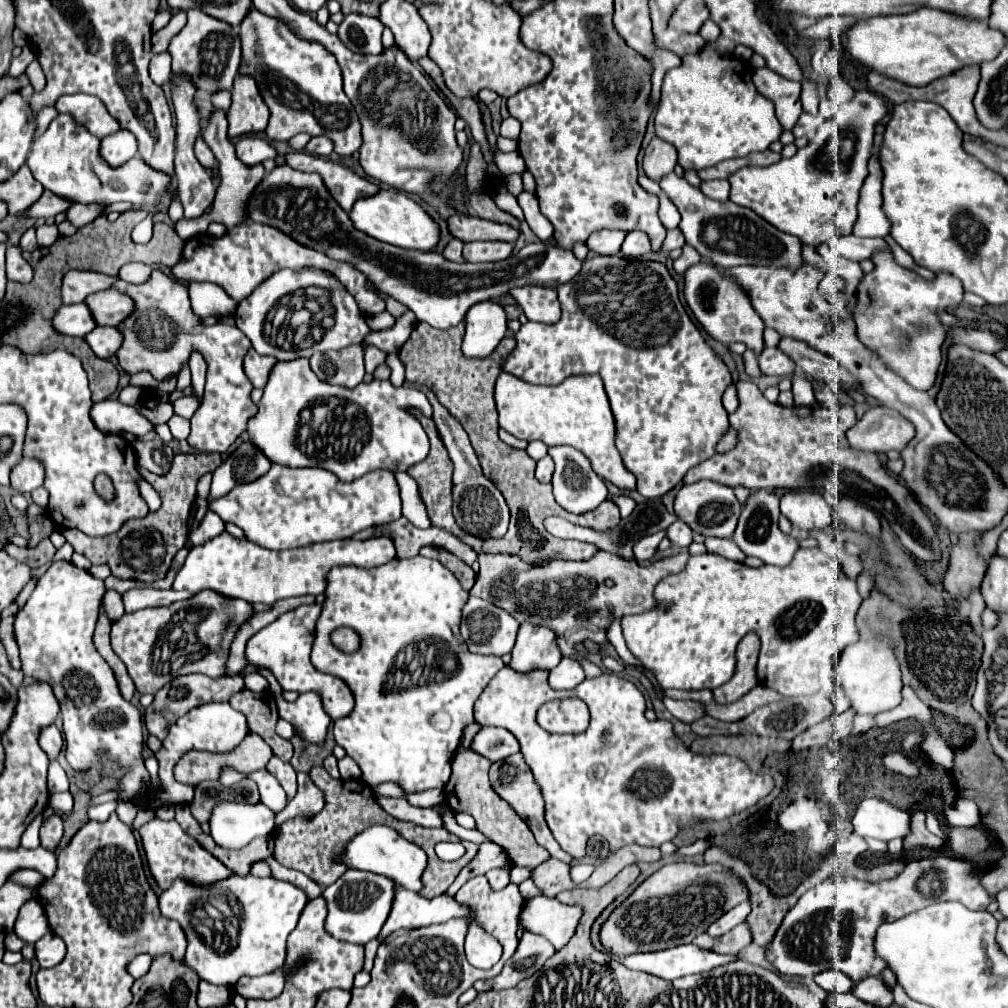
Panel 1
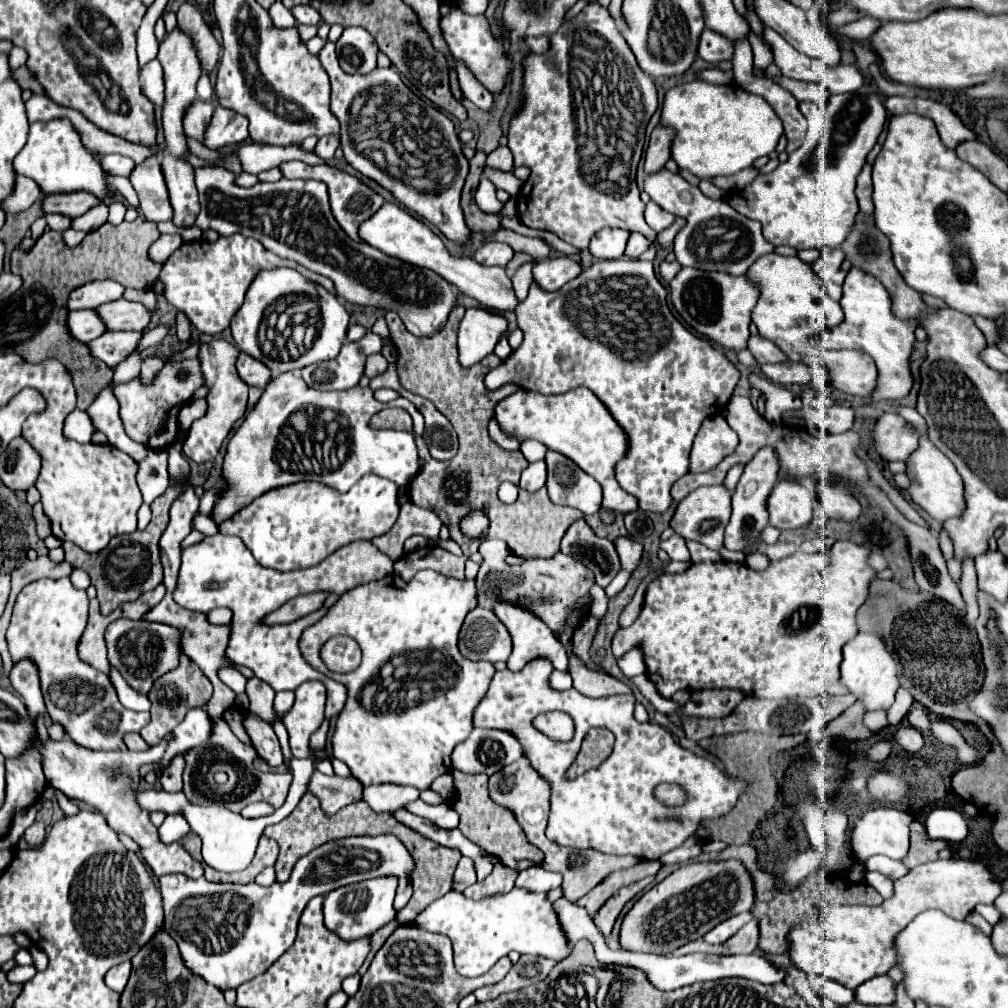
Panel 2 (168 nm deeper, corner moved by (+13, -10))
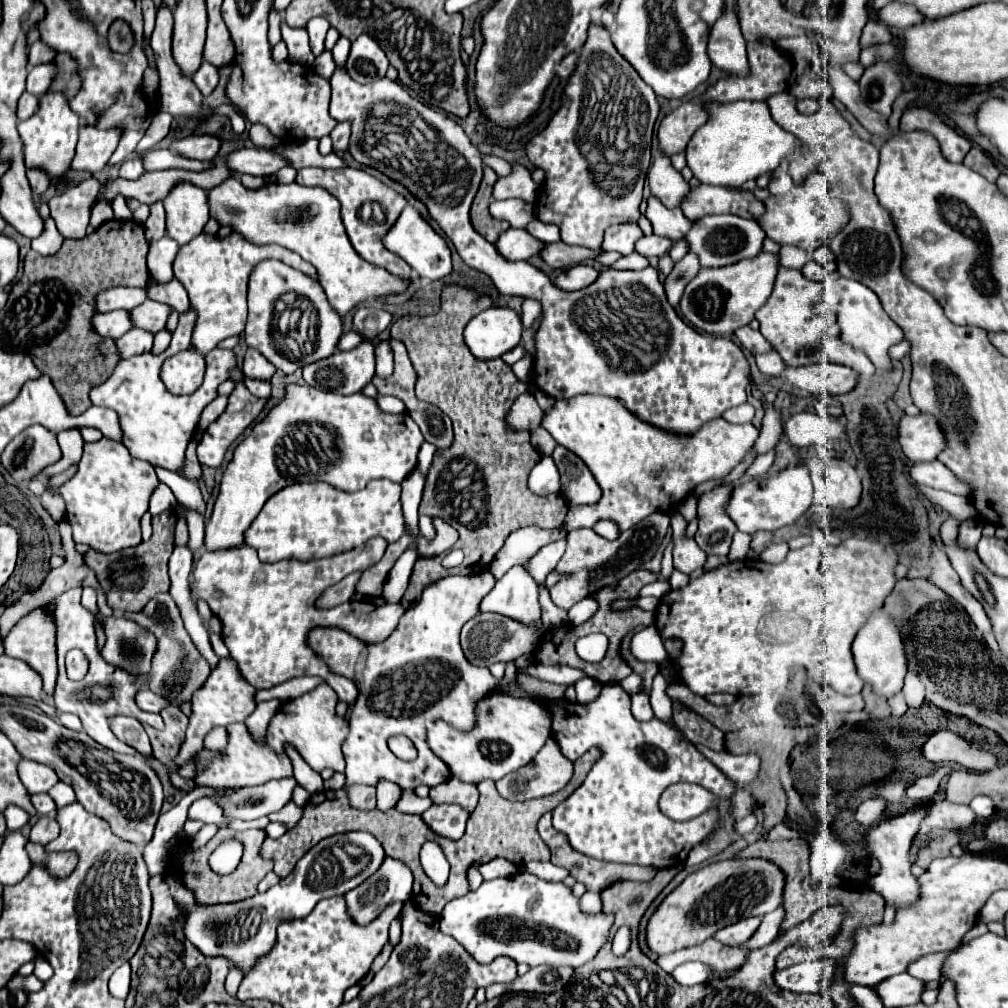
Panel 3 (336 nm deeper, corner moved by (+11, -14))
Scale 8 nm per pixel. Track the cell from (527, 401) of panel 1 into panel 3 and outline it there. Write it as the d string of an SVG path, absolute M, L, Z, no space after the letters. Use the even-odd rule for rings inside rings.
M592 394L556 400L554 406L544 412L542 428L550 432L556 444L586 462L604 494L598 504L569 507L564 522L566 530L612 520L622 532L652 512L668 512L672 508L670 496L682 502L696 484L730 474L758 438L758 430L752 424L736 426L724 418L706 422L694 436L668 436L630 414L618 400ZM666 478L676 484L676 488L670 488L670 496L660 488Z

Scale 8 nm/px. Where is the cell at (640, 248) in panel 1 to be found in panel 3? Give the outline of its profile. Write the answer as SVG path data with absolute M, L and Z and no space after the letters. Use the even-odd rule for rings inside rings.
M642 236L638 242L636 242L636 252L650 258L650 256L662 256L670 250L672 242L668 238L658 238L658 236Z

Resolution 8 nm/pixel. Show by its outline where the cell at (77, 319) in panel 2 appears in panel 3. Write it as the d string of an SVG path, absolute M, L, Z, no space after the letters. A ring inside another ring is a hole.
M112 310L104 314L94 314L92 316L92 328L100 336L110 336L110 338L120 338L126 330L132 328L128 312L126 310Z

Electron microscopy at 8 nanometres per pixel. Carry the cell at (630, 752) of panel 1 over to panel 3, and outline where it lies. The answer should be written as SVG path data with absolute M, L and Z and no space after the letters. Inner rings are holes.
M518 682L508 686L496 686L502 696L526 698L542 702L552 716L552 738L560 746L560 752L574 762L592 746L598 746L604 754L594 764L588 780L562 804L552 810L552 824L562 832L570 846L590 858L604 862L640 864L652 868L668 868L684 862L688 852L714 830L718 810L714 816L698 816L688 822L674 822L660 814L658 798L662 790L676 782L694 782L730 800L736 786L718 770L706 756L702 756L678 730L668 728L664 722L652 718L638 722L630 710L630 696L618 684L606 684L600 696L590 704L572 704L564 698L538 700L524 690Z

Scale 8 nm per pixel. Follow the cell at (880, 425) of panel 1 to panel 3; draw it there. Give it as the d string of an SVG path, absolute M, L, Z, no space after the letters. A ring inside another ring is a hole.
M928 414L902 416L898 424L898 444L910 462L932 462L944 450L944 438L934 418Z

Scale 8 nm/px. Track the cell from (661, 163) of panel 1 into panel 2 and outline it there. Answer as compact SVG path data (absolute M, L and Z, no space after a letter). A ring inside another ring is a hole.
M658 124L652 130L650 136L650 146L646 150L646 162L644 162L644 170L648 174L658 172L660 168L664 168L664 164L670 160L670 146L674 142L674 130L666 128L662 124Z

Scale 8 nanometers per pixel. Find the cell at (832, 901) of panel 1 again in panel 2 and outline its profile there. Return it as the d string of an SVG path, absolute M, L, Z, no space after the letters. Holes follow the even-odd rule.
M951 857L920 864L898 878L894 882L894 896L876 908L828 906L826 912L816 910L822 924L796 924L788 934L790 958L806 974L820 974L854 990L898 964L894 940L920 912L936 908L956 920L964 920L976 904L992 904L1000 894L1002 882L979 860Z

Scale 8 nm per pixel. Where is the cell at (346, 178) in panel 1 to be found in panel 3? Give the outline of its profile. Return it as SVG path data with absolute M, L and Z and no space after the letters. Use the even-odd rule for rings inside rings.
M302 168L298 172L296 182L302 184L302 186L322 186L332 196L336 196L340 200L340 204L342 204L342 222L346 226L348 238L350 238L354 250L364 260L368 260L376 266L382 266L382 268L390 270L396 276L404 276L404 278L410 276L410 266L406 266L406 262L402 262L402 258L398 258L396 254L390 254L382 246L382 234L386 234L386 230L396 222L398 214L406 206L404 196L396 194L392 188L388 188L386 184L376 180L374 176L370 176L362 170L354 170L354 168L338 168L338 170Z

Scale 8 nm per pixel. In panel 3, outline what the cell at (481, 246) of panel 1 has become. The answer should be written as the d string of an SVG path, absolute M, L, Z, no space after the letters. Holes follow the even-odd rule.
M508 228L496 242L496 250L500 256L504 256L508 262L518 262L518 260L528 260L530 256L536 256L542 250L542 242L532 238L526 230L518 228Z

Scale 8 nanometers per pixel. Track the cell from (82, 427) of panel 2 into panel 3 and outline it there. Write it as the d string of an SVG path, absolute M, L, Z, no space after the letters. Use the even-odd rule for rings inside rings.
M78 428L58 432L58 444L60 444L60 450L62 450L62 460L58 460L58 462L45 468L38 477L49 479L80 462L84 440L82 440L82 434L80 434Z

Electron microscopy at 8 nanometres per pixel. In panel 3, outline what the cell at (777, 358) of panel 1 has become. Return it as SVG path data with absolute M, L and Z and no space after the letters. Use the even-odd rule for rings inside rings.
M820 362L800 368L786 368L780 376L784 382L810 394L846 394L858 384L858 374L842 364Z

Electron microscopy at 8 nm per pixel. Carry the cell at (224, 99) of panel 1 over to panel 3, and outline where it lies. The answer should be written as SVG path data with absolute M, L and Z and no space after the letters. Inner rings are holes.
M204 62L204 64L200 66L200 72L194 74L192 80L194 80L194 84L198 86L198 90L200 90L204 96L210 96L212 90L216 88L216 84L218 84L218 68L212 66L212 64L208 64L208 62Z

